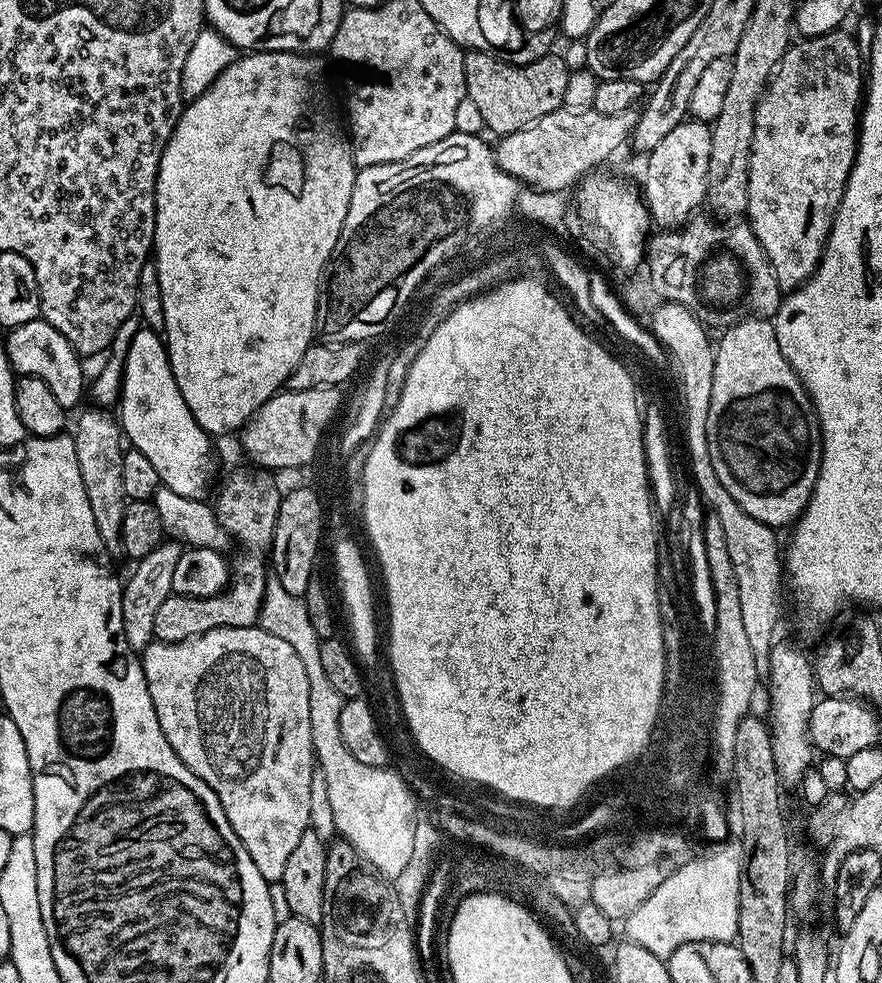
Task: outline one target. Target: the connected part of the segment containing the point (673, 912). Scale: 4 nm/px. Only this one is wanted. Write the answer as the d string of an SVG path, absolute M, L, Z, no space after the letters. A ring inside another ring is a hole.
M736 842L713 843L706 847L704 853L693 855L686 866L682 866L634 914L630 914L626 921L628 927L627 939L631 943L650 950L650 954L667 958L674 954L680 946L690 942L706 942L713 940L719 944L727 944L736 940L738 934L738 886L740 885L740 845Z

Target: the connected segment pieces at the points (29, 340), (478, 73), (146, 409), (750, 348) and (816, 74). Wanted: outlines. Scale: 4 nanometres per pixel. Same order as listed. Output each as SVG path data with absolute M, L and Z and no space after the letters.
M37 318L26 322L22 326L11 329L8 336L2 340L2 347L6 350L8 361L12 363L13 373L20 376L42 378L46 386L50 386L54 398L58 398L58 406L65 410L72 407L86 396L86 382L84 386L84 368L81 357L70 346L70 342L50 322Z
M490 52L464 53L466 96L478 106L482 122L497 137L510 135L538 122L546 114L557 112L564 103L569 68L563 55L549 54L529 64L508 64Z
M141 326L130 342L129 352L124 360L119 408L118 419L127 443L135 451L146 454L147 460L154 465L154 470L158 470L161 485L174 490L174 494L182 494L182 498L207 501L213 491L212 479L216 476L216 456L212 453L214 440L209 433L200 429L194 414L190 414L190 406L186 406L186 398L182 398L178 382L174 382L174 374L170 370L168 345L159 331Z
M741 318L725 327L723 332L724 337L720 344L718 340L714 348L716 385L710 398L708 415L708 441L714 474L718 474L718 482L730 490L730 498L734 498L734 502L738 502L750 518L758 518L758 522L777 530L787 529L795 525L804 512L818 478L822 442L816 409L812 407L812 399L804 383L790 362L786 362L778 346L775 323L771 319Z
M844 31L800 38L789 46L776 63L754 114L746 223L758 238L764 259L770 262L784 294L796 291L816 273L846 190L848 175L856 161L858 117L866 88L866 60L856 45L855 35Z

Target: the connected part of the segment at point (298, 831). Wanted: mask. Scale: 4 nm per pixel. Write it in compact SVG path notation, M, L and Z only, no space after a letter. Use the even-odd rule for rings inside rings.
M253 626L250 628L215 628L201 636L195 636L182 642L162 644L153 642L145 646L142 651L142 663L146 674L146 686L150 690L150 702L154 702L154 714L158 714L158 726L162 726L162 734L166 734L166 742L174 746L174 754L214 794L218 794L218 802L222 802L226 818L230 826L234 826L234 834L246 846L246 854L254 858L254 866L258 866L258 874L269 882L278 882L286 870L286 858L294 846L298 846L298 838L309 831L310 824L310 782L314 771L314 757L312 754L312 739L310 738L310 682L306 682L306 669L293 648L276 635L270 634L265 628Z

